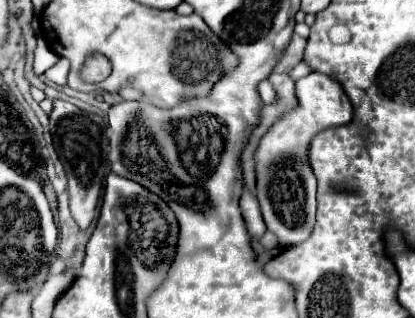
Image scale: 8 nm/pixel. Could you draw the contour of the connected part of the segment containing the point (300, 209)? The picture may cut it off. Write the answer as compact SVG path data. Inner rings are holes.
M314 71L314 73L298 79L296 81L296 97L298 97L298 107L294 111L282 115L282 119L278 119L272 125L272 129L262 137L256 157L254 157L256 159L256 177L258 177L256 195L258 195L258 201L262 207L264 223L278 237L280 245L284 245L284 247L292 247L292 245L308 239L308 235L312 235L312 227L316 223L316 177L308 165L310 139L318 131L322 131L326 127L346 125L354 117L354 107L352 107L348 95L344 93L344 89L340 87L340 83L324 73Z

